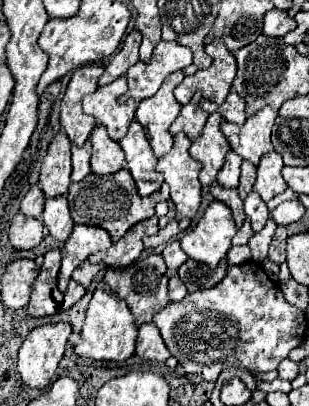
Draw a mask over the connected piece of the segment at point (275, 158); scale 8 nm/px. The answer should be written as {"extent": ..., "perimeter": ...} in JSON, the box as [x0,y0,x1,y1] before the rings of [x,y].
{"extent":[254,152,288,202],"perimeter":[[[268,152],[262,156],[262,160],[258,164],[258,178],[256,178],[254,190],[260,194],[260,198],[264,202],[272,200],[276,194],[280,194],[288,188],[286,180],[280,174],[282,166],[284,166],[282,156],[278,152]]]}

